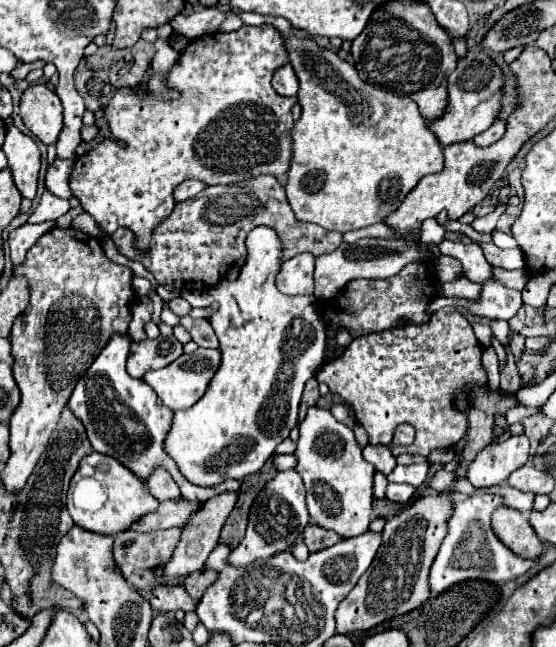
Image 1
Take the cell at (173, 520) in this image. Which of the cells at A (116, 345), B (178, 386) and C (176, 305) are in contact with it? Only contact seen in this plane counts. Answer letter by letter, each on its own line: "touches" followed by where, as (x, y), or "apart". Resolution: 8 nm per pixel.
A: touches (192, 499)
B: apart
C: apart

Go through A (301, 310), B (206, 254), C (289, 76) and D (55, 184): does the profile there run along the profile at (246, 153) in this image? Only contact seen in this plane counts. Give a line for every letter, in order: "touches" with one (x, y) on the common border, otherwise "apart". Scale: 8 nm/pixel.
A: apart
B: touches (151, 235)
C: touches (273, 86)
D: touches (69, 178)

